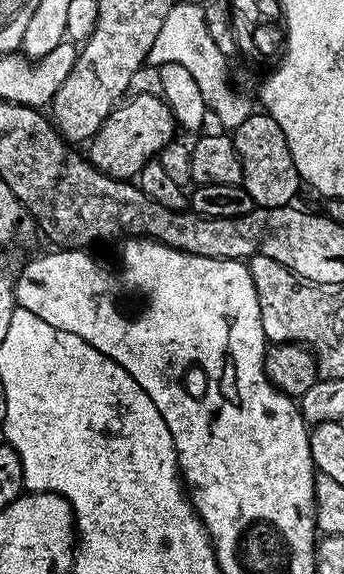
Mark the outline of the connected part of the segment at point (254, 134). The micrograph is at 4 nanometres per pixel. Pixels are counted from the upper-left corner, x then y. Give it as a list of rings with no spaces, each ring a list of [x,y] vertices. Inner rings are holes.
[[[267,113],[259,114],[246,116],[234,127],[236,152],[242,161],[244,174],[242,185],[257,207],[287,207],[295,200],[292,198],[299,193],[300,187],[302,188],[302,180],[294,165],[286,133],[282,133],[282,125],[278,125],[278,121],[274,121],[274,117]]]

